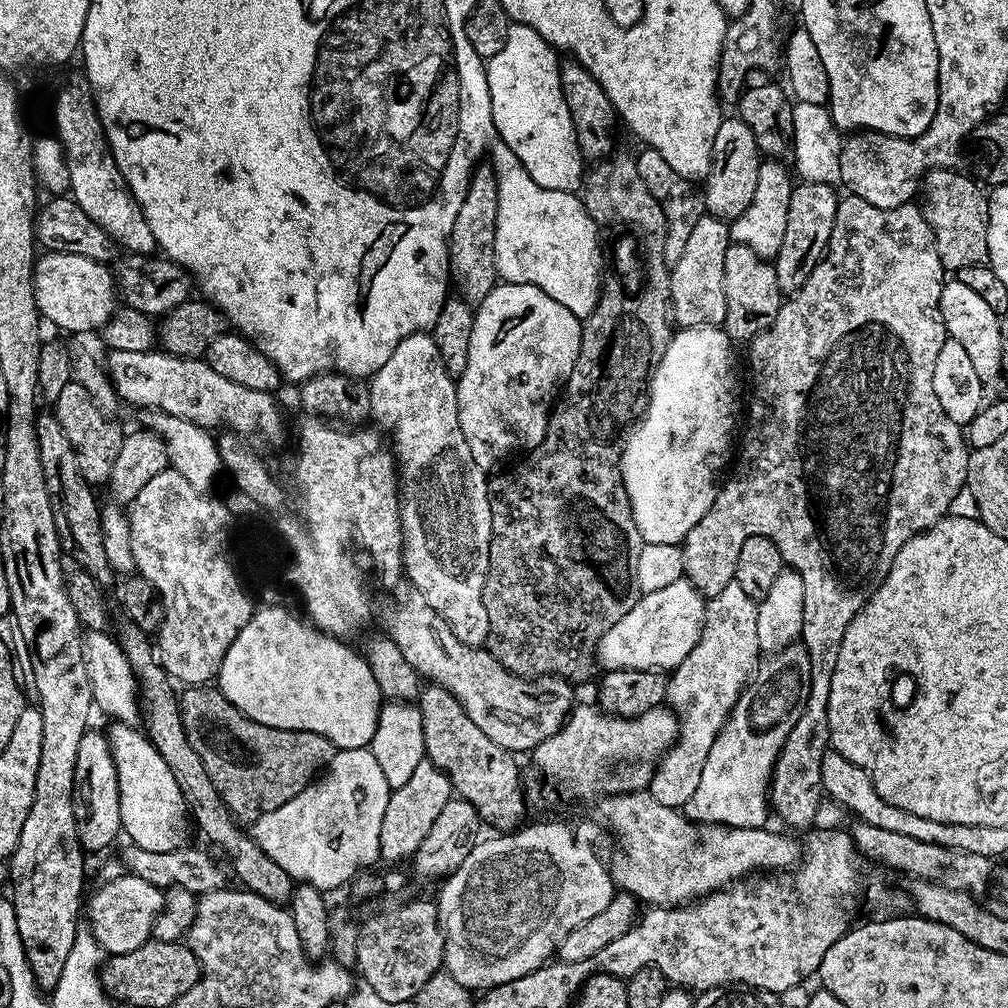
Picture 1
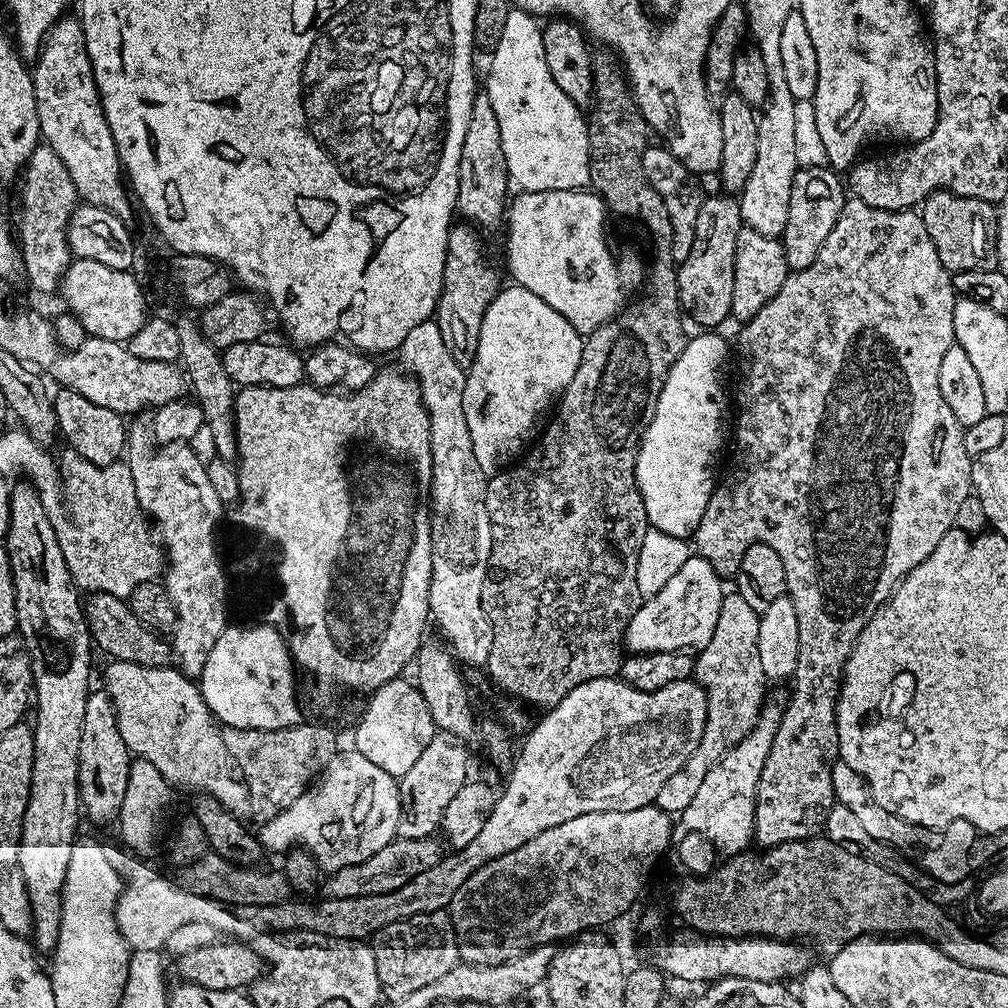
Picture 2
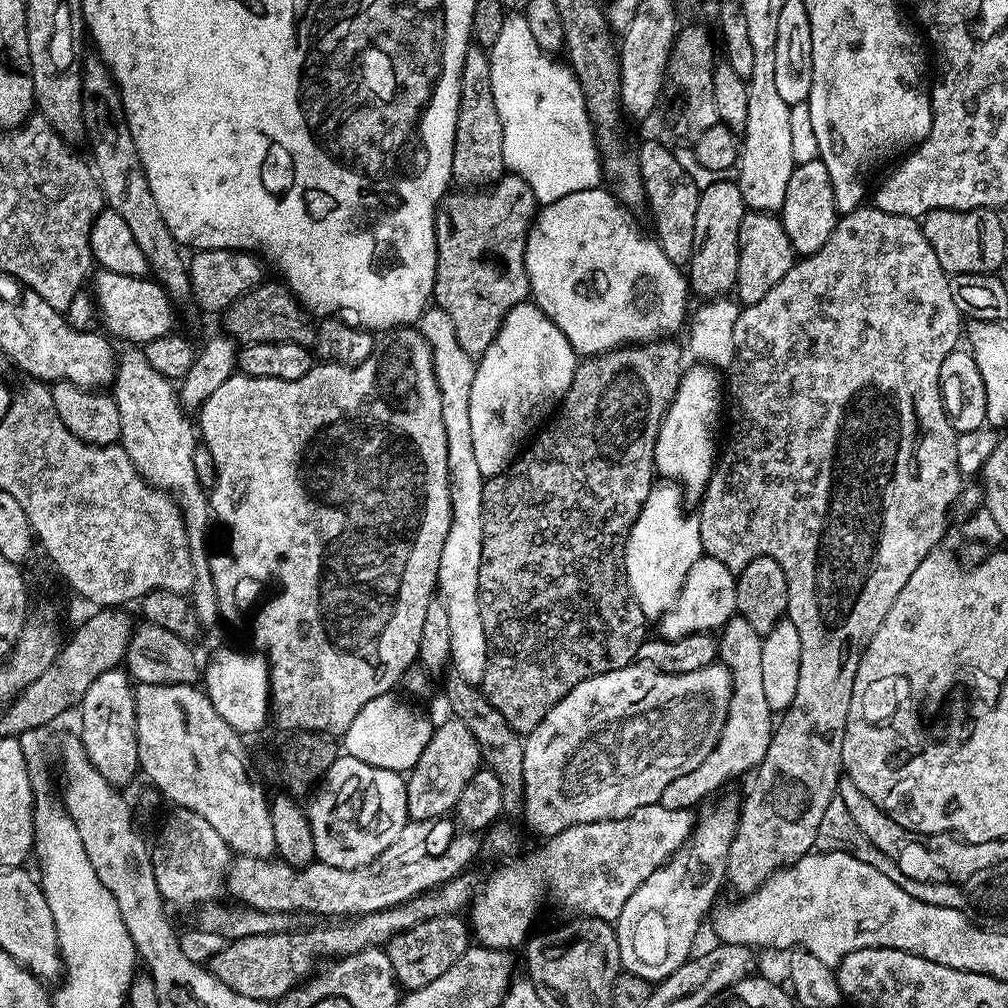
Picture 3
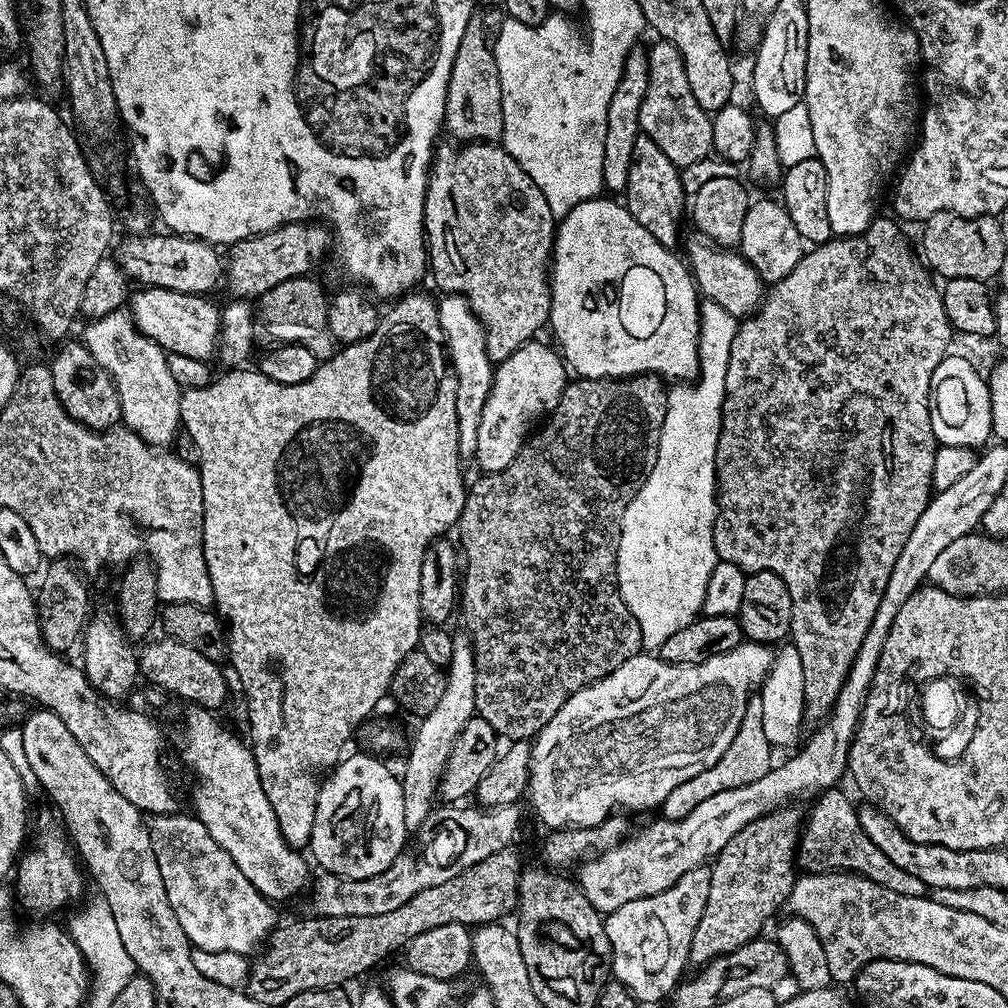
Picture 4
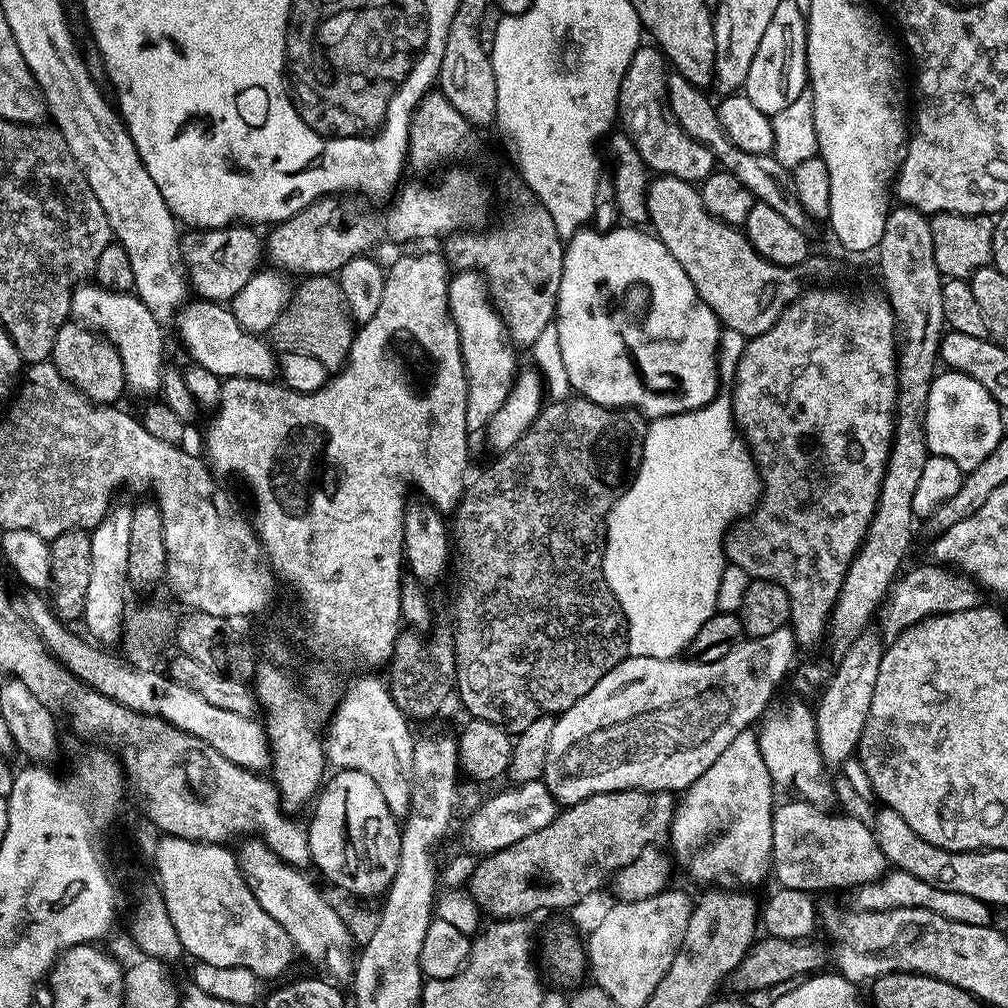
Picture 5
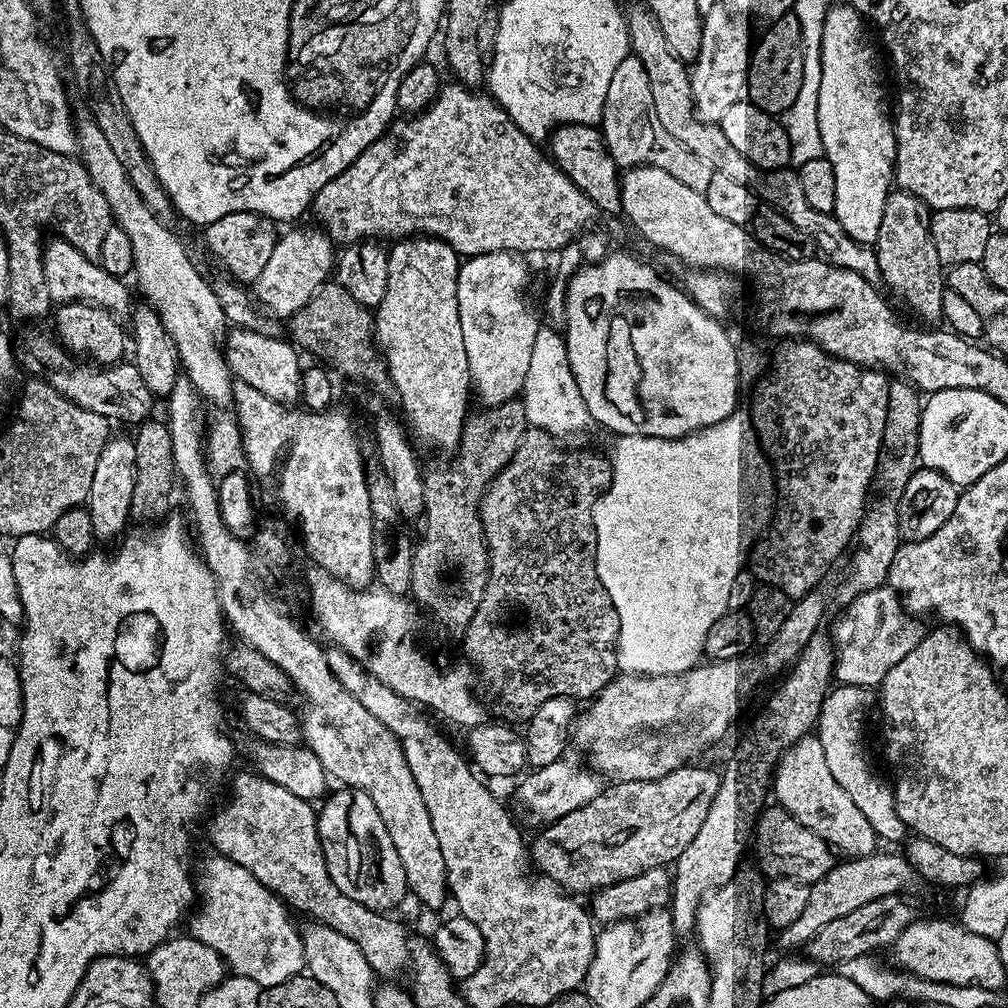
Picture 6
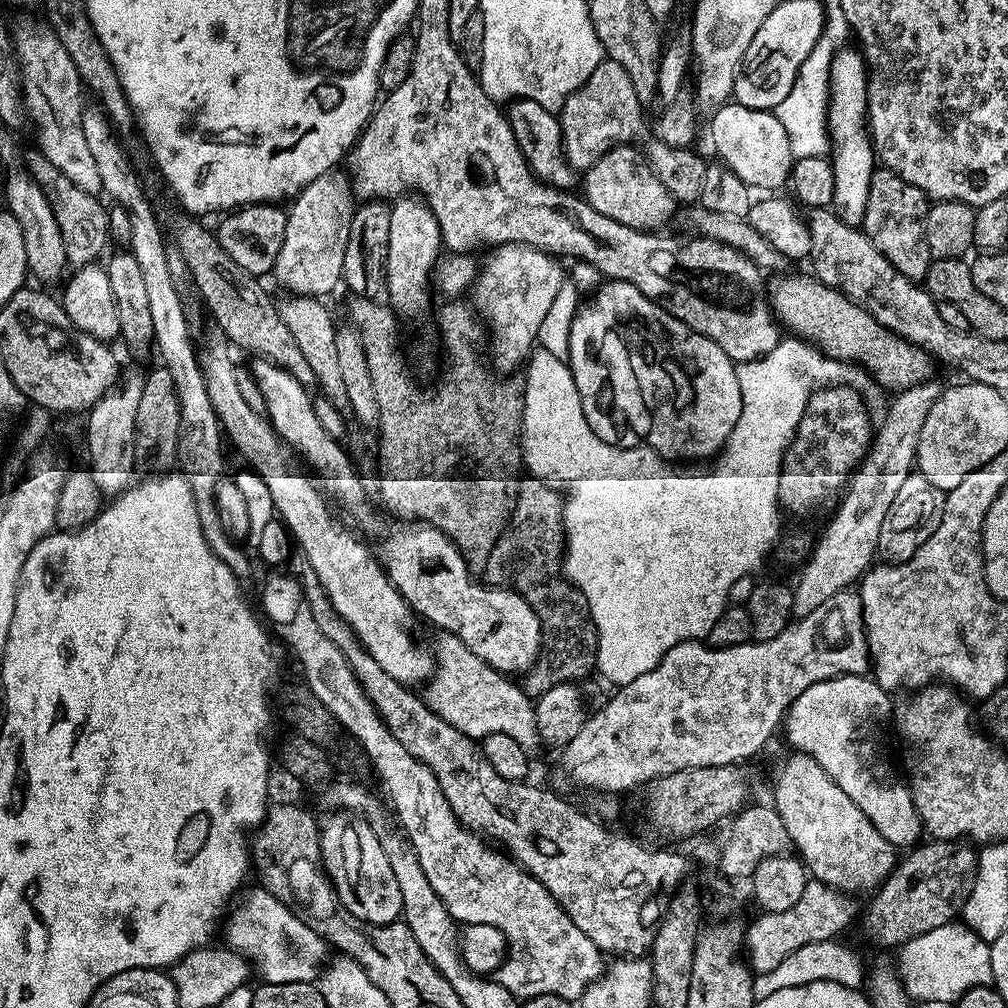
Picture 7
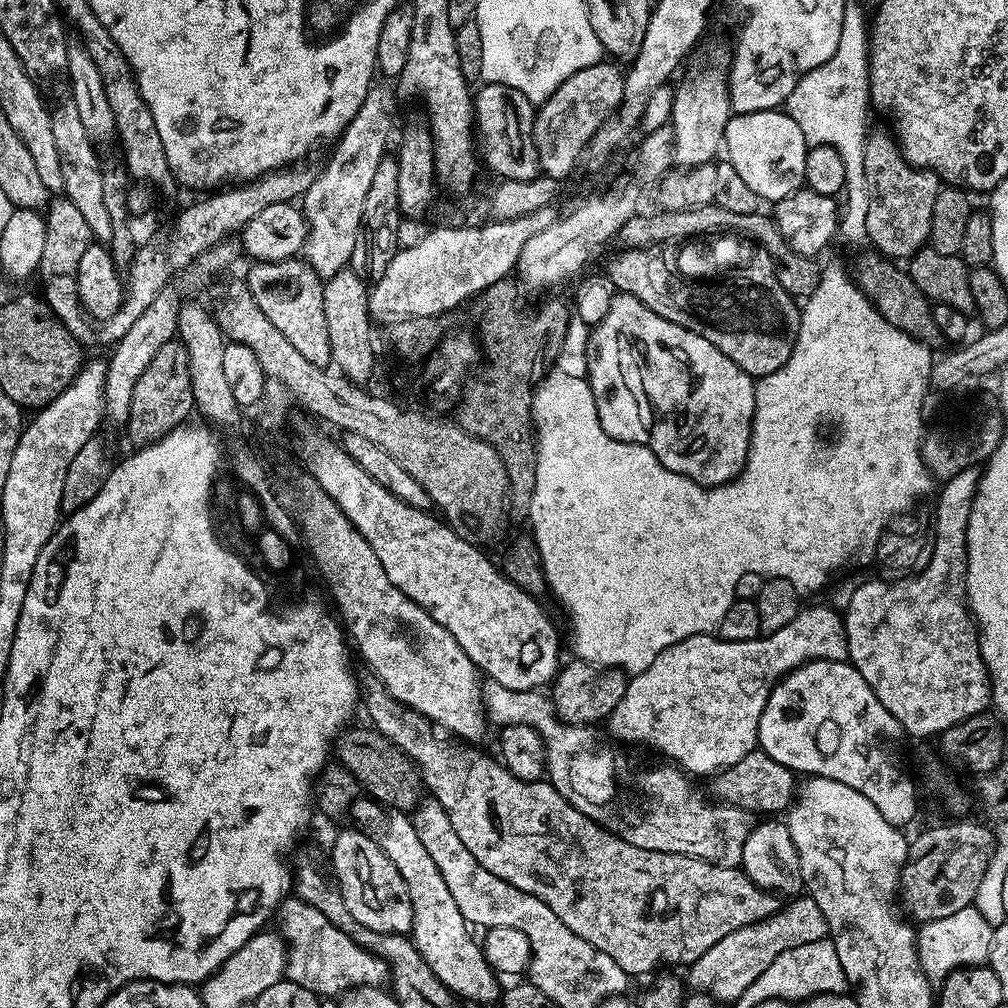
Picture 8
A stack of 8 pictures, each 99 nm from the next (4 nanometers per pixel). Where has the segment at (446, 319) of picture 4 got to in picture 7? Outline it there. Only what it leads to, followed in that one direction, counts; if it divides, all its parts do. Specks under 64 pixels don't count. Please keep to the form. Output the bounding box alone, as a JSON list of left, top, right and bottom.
[470,244,566,374]

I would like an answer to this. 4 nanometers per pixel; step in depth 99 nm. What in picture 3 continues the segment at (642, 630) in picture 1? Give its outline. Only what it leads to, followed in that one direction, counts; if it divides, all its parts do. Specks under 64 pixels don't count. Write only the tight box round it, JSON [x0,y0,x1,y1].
[658,554,737,640]

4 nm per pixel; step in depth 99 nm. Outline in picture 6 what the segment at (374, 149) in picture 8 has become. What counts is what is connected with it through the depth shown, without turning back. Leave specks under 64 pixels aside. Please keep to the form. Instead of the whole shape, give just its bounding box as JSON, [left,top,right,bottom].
[254,227,334,318]

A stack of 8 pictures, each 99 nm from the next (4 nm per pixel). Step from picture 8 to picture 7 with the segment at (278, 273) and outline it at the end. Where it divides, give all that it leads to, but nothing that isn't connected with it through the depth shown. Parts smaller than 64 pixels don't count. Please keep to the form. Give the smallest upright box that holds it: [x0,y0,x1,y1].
[278,295,352,418]

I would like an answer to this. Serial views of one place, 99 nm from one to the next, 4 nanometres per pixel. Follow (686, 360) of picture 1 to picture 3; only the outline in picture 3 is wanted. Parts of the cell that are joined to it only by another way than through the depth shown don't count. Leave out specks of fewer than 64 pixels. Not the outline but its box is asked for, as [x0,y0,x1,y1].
[655,362,722,502]

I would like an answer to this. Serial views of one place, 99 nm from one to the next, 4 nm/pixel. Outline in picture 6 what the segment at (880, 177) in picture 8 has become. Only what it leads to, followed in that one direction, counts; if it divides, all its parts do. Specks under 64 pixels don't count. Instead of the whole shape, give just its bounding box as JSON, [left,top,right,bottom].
[874,190,946,326]

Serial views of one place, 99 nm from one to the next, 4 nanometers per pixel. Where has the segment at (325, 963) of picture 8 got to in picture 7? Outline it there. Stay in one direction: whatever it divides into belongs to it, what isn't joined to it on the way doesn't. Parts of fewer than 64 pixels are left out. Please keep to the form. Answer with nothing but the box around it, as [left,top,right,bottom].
[222,886,326,983]

